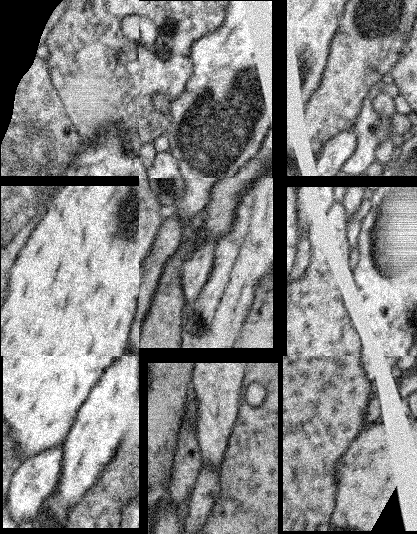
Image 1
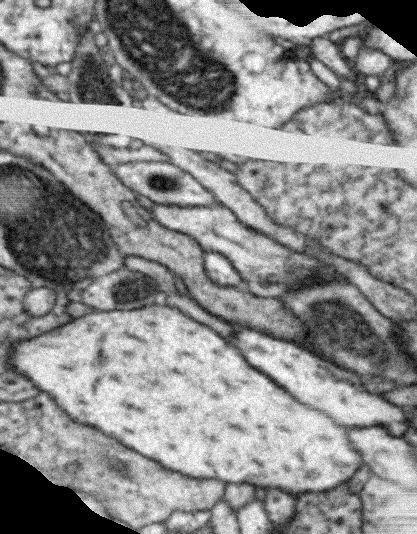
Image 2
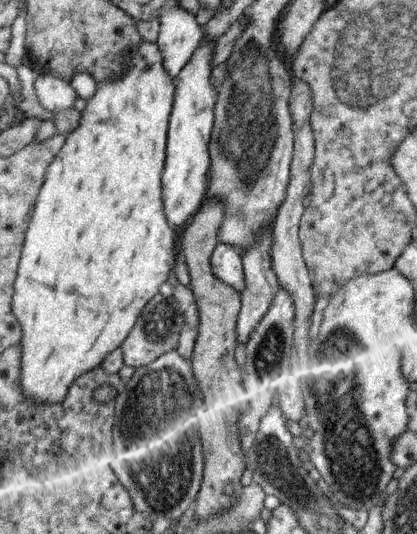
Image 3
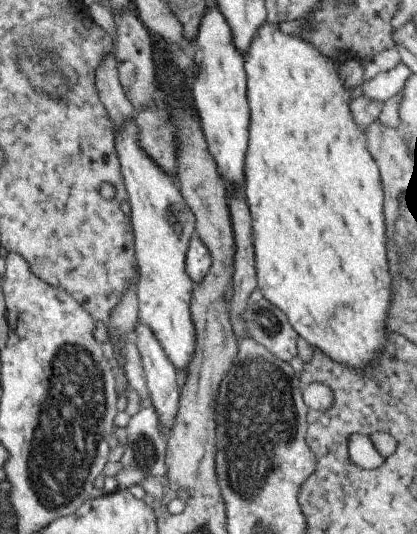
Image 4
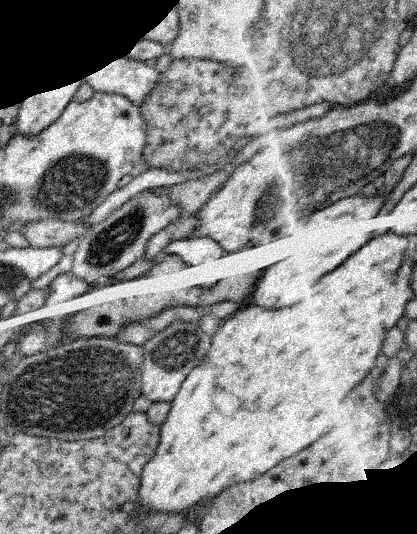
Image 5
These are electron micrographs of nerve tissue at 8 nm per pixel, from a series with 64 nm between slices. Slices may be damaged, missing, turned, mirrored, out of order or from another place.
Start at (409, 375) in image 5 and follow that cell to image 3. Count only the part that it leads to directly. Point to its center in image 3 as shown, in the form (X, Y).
(72, 28)

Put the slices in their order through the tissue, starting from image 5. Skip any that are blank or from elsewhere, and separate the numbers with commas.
5, 3, 2, 4, 1

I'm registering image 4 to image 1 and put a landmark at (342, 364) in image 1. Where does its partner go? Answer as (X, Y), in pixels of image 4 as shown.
(41, 250)

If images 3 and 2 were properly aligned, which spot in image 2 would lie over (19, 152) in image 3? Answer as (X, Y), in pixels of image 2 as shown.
(186, 507)

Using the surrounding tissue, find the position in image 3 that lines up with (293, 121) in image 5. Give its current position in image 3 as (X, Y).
(301, 131)

